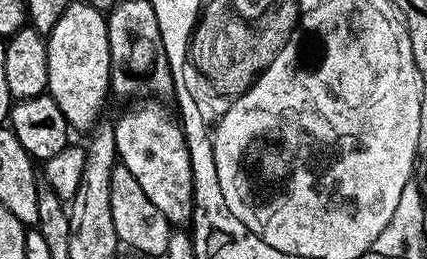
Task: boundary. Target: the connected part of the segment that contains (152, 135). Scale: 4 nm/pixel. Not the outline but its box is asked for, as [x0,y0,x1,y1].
[114,100,192,224]

